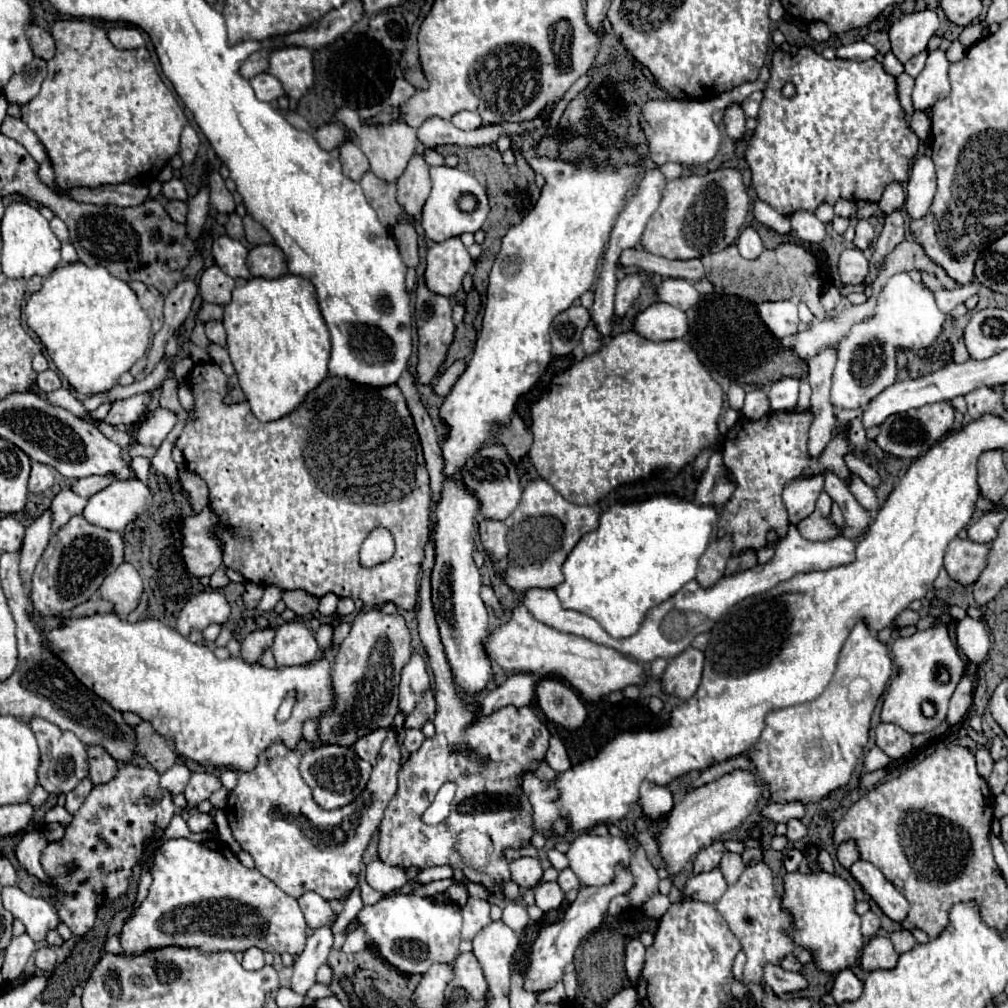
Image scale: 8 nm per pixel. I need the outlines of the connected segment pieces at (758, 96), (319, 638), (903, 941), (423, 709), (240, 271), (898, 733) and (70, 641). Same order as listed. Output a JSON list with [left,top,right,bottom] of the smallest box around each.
[[741,91,763,118],[316,624,332,650],[890,930,916,954],[404,690,436,728],[212,236,250,278],[876,722,912,758],[42,614,334,772]]

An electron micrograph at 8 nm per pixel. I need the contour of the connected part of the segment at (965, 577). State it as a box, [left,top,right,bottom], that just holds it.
[944,538,988,584]

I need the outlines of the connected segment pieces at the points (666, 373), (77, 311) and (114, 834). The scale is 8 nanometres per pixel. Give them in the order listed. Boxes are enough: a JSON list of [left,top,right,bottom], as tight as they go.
[[528,330,722,504],[24,262,150,394],[40,762,176,936]]

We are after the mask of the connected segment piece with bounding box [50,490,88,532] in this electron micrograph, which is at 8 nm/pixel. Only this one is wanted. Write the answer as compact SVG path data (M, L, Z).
M62 490L54 496L52 504L50 504L50 512L52 512L52 530L60 530L72 516L82 514L84 506L86 506L86 498L78 498L78 494L74 494L72 490Z

